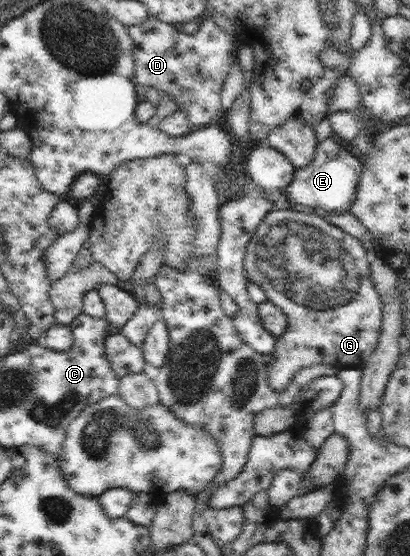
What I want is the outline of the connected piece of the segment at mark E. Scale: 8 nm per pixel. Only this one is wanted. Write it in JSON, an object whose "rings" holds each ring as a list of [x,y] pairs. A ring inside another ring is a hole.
{"rings":[[[330,136],[318,143],[315,158],[307,166],[296,169],[293,181],[283,189],[283,194],[288,196],[291,204],[303,204],[340,215],[349,211],[355,202],[363,167],[364,163],[360,157],[349,153]]]}

